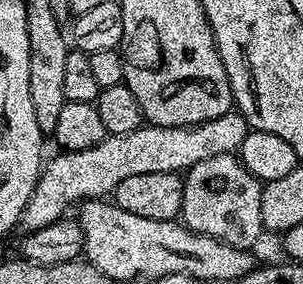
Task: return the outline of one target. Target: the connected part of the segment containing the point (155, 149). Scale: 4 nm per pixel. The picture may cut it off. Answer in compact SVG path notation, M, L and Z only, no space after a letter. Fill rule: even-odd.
M234 109L215 121L201 123L198 127L154 127L142 125L133 132L106 134L99 145L91 149L61 151L46 162L37 178L35 189L21 214L22 232L38 231L43 225L51 225L62 218L69 206L80 205L86 199L105 199L112 196L119 181L127 177L139 177L139 173L184 173L190 167L207 161L207 157L219 157L240 152L243 141L251 128L247 120Z

